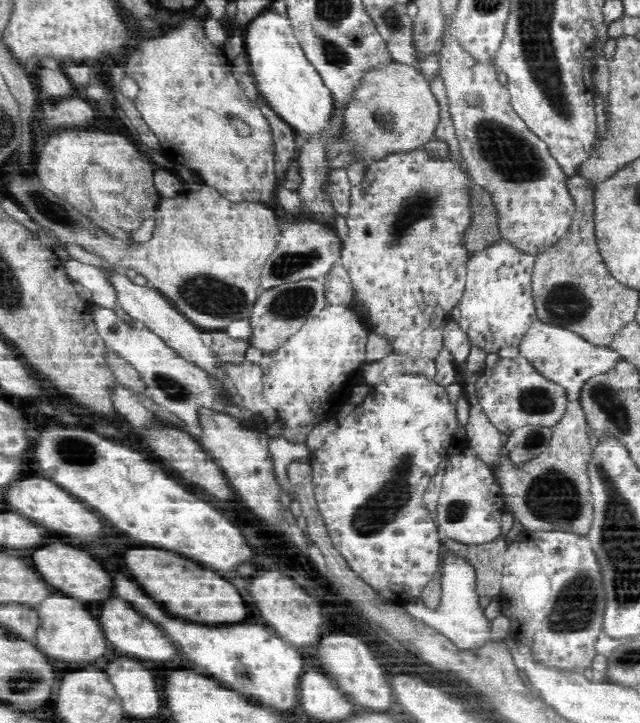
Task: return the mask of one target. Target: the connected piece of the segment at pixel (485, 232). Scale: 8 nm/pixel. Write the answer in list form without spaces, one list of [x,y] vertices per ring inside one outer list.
[[[475,186],[473,191],[473,208],[475,208],[475,224],[466,232],[469,252],[484,250],[493,243],[503,239],[500,231],[501,215],[496,208],[493,196],[486,188]]]

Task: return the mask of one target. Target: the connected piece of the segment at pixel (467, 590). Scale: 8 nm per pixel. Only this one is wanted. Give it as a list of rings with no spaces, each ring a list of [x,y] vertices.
[[[448,560],[444,568],[444,580],[442,580],[442,606],[440,610],[430,610],[421,596],[404,598],[404,607],[412,616],[426,622],[438,632],[446,635],[460,650],[470,651],[490,641],[490,626],[485,614],[479,605],[477,592],[475,591],[475,573],[462,560]]]

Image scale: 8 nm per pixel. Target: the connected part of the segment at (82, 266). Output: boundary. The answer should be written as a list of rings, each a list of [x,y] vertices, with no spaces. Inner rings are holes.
[[[70,258],[64,264],[66,276],[72,284],[82,284],[90,294],[95,305],[106,308],[117,306],[116,291],[106,280],[100,267]]]

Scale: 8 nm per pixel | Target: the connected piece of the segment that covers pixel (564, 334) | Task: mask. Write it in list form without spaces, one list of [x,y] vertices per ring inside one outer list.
[[[538,320],[527,330],[519,344],[519,352],[544,376],[566,387],[572,401],[580,399],[588,380],[608,372],[621,359],[611,347],[596,346],[567,328],[544,320]]]

